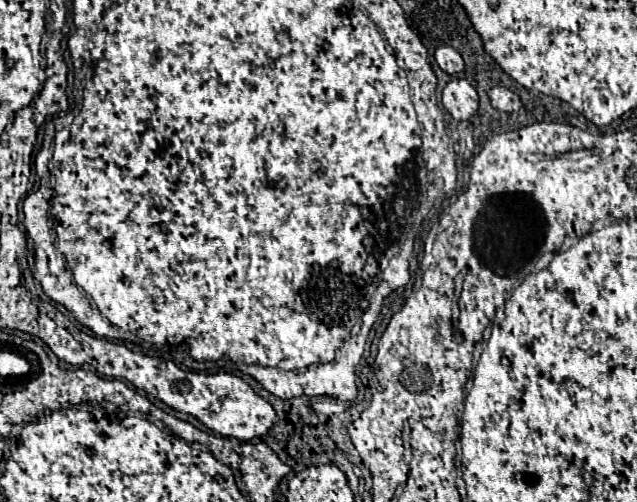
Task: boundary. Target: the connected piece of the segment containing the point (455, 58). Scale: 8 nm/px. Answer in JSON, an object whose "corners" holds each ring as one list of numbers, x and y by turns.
{"corners":[[448,45,438,47,436,53,434,53,434,57,436,57,440,69,442,69,444,73,448,73,448,75,458,75,458,73,464,71,464,61,462,61,460,53,458,53,456,49,448,47]]}

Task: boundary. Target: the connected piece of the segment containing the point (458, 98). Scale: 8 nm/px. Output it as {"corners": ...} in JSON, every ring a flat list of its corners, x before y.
{"corners":[[452,79,442,91,442,105,456,121,466,121,478,111,478,93,466,79]]}

